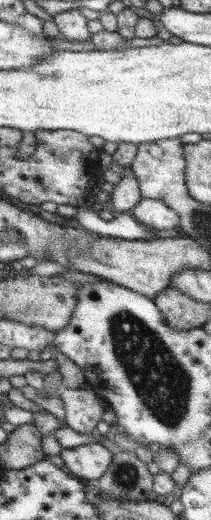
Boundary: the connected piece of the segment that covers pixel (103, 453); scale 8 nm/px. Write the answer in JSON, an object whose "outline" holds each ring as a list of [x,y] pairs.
{"outline":[[[94,442],[75,448],[63,448],[61,456],[67,471],[85,481],[99,479],[113,461],[113,454],[101,443]]]}

